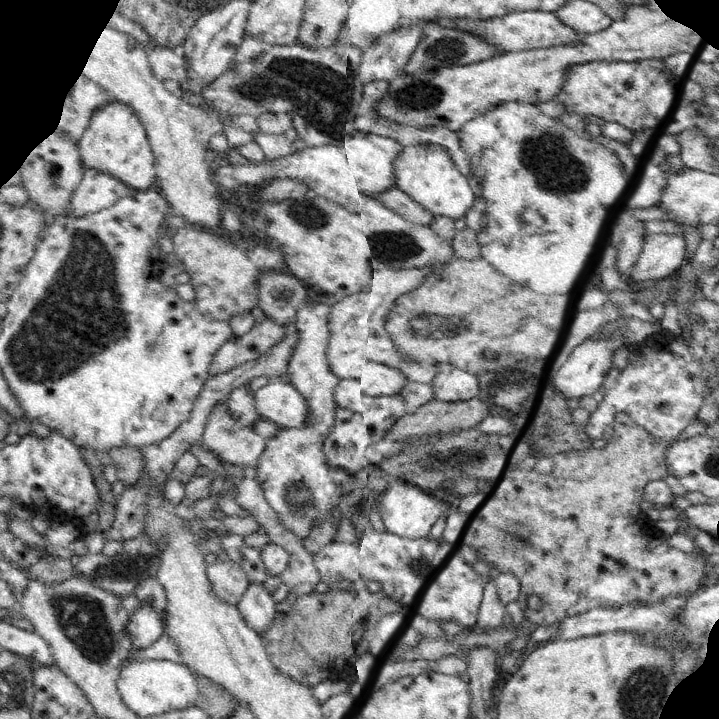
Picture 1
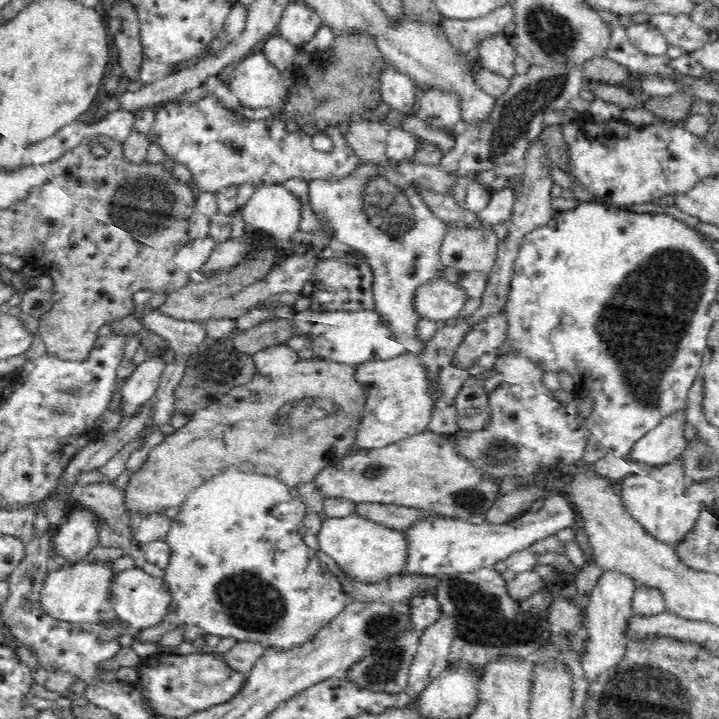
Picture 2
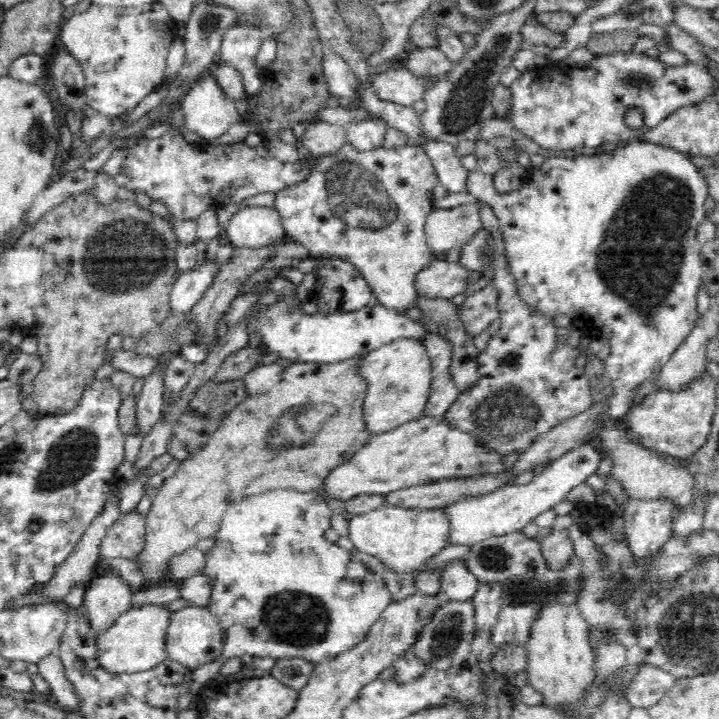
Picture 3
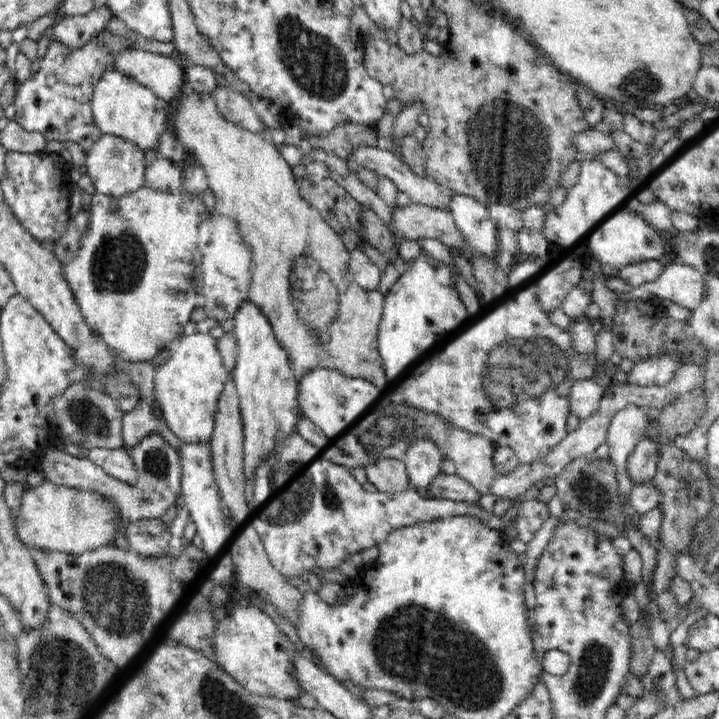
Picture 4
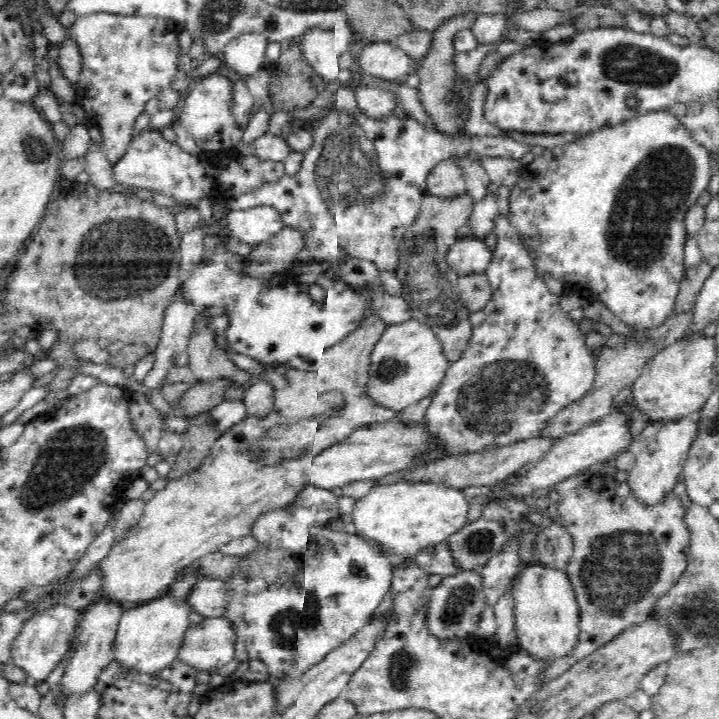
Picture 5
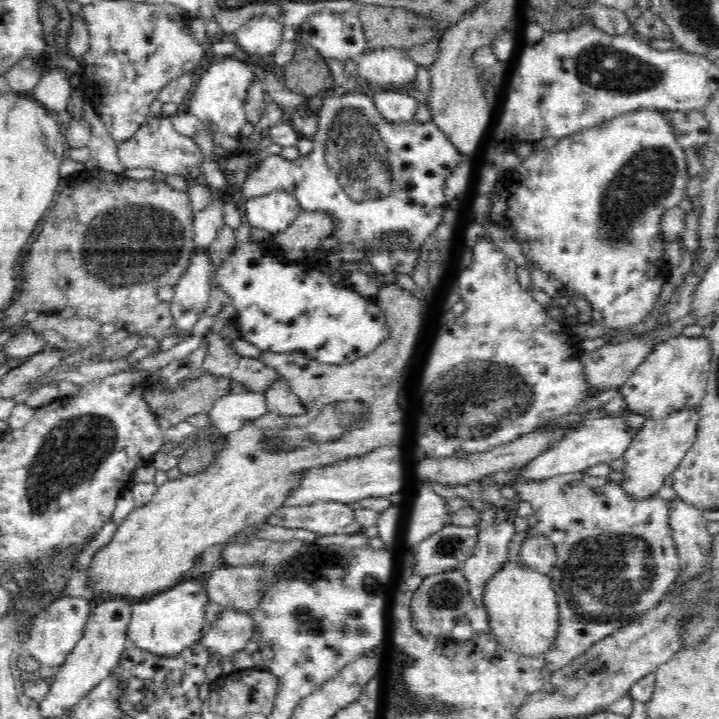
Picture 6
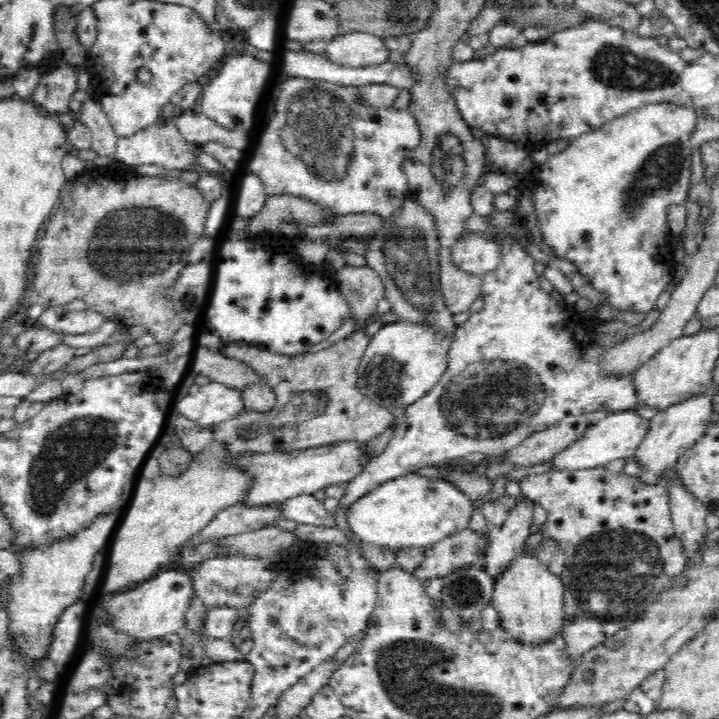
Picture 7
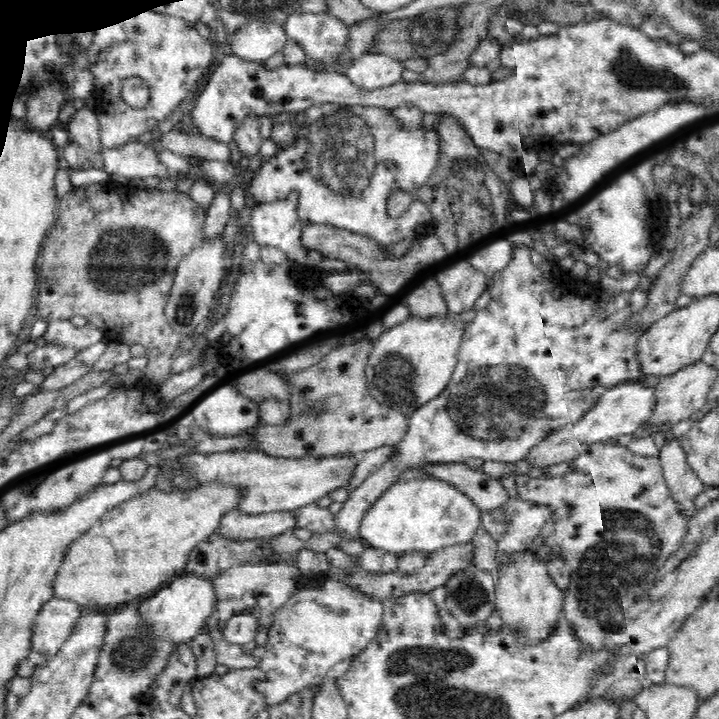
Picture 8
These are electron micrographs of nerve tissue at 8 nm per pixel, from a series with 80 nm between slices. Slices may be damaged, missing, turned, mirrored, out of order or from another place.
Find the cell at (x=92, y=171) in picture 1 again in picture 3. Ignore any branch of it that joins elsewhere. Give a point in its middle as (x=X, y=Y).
(x=688, y=364)

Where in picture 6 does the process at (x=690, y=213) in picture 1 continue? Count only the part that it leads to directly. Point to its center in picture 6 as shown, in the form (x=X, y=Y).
(x=170, y=624)

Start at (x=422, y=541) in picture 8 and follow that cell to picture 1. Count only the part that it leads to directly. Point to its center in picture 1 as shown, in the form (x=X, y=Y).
(x=427, y=174)

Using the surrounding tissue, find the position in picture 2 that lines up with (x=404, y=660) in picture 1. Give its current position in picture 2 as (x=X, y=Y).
(x=206, y=63)

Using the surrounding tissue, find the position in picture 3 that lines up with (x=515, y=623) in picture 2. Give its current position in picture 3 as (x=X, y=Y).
(x=558, y=580)

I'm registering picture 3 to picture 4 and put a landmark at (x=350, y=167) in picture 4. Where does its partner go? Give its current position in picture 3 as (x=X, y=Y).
(x=164, y=407)

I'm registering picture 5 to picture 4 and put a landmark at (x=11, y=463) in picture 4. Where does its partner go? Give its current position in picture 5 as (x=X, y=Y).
(x=508, y=685)

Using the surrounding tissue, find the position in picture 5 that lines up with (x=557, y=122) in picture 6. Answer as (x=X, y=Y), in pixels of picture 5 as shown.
(x=578, y=115)

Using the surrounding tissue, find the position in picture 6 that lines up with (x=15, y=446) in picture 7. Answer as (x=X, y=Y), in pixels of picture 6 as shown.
(x=12, y=444)

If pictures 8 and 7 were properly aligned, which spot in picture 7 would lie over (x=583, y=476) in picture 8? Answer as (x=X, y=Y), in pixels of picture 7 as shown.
(x=577, y=465)

